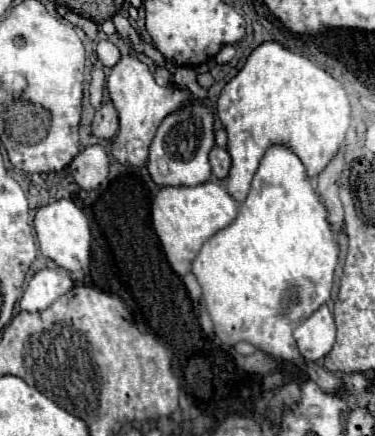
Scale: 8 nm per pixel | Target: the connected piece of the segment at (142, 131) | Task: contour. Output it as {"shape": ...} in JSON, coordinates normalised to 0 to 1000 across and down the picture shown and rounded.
{"shape":[[[339,126],[312,140],[312,149],[291,167],[285,204],[291,204],[307,250],[317,259],[317,305],[301,328],[301,356],[317,374],[344,378],[344,383],[371,383],[392,369],[397,333],[403,333],[413,300],[419,300],[424,282],[435,278],[435,268],[461,259],[467,250],[477,250],[493,232],[515,227],[515,218],[504,209],[488,209],[477,200],[461,200],[461,195],[424,200],[413,190],[397,154],[381,140],[371,140],[360,126]]]}

